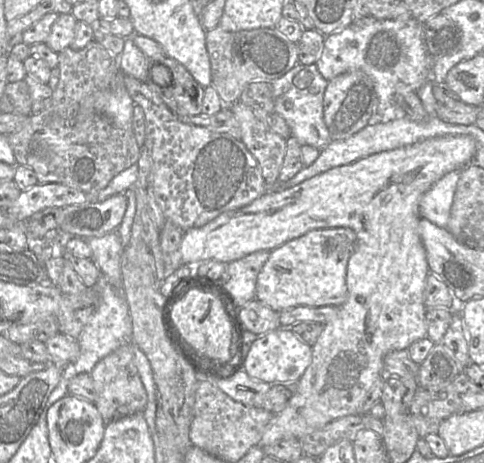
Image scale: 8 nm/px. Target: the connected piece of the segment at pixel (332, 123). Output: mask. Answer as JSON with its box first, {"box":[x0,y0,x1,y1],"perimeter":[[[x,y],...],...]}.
{"box":[323,70,378,142],"perimeter":[[[360,70],[347,72],[330,80],[324,93],[323,117],[331,142],[346,140],[369,125],[378,102],[373,80]]]}

